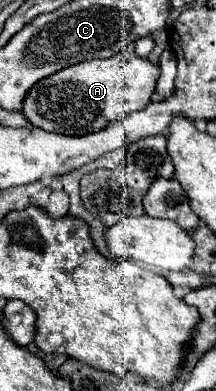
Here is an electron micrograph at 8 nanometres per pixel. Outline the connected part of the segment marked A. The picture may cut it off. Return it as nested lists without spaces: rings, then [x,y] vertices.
[[[120,52],[106,60],[90,60],[68,66],[40,80],[24,98],[22,114],[26,120],[46,132],[64,136],[86,136],[102,130],[108,122],[148,106],[156,88],[160,70],[136,54]]]

